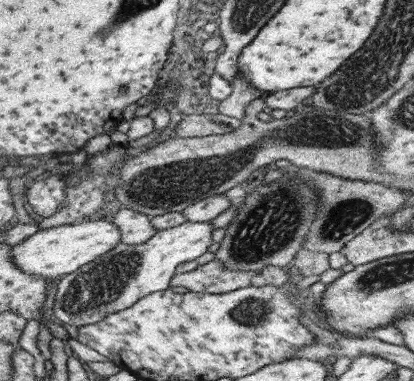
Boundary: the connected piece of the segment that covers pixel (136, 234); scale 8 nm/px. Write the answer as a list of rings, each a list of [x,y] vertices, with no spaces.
[[[120,208],[112,216],[112,225],[120,231],[122,244],[140,244],[158,232],[150,225],[150,218],[128,208]]]

